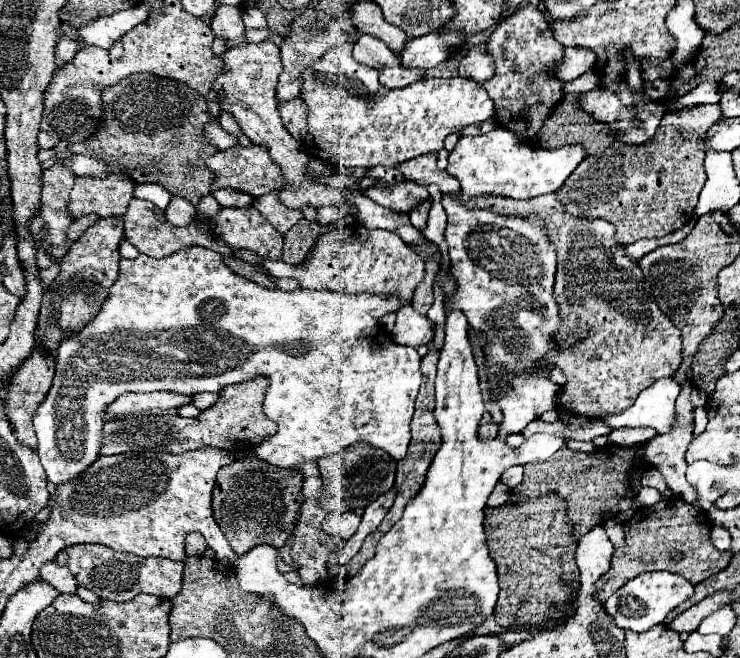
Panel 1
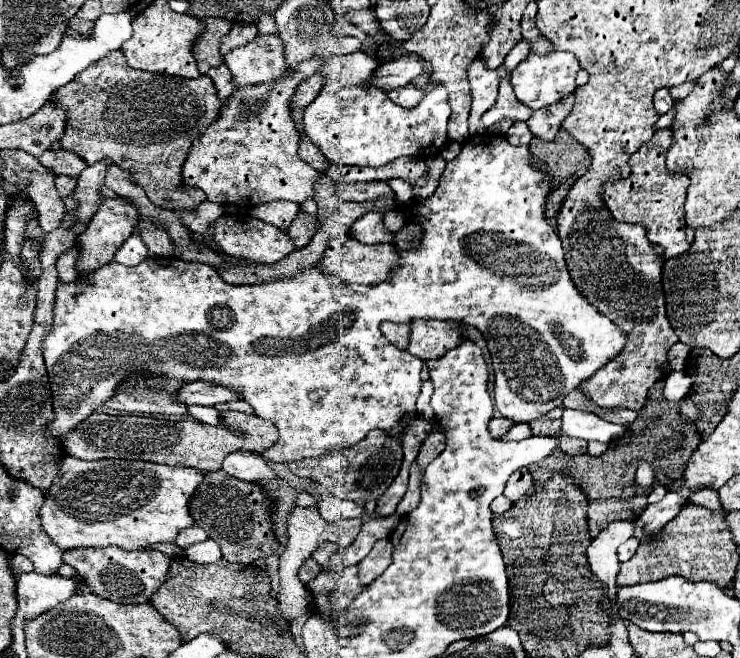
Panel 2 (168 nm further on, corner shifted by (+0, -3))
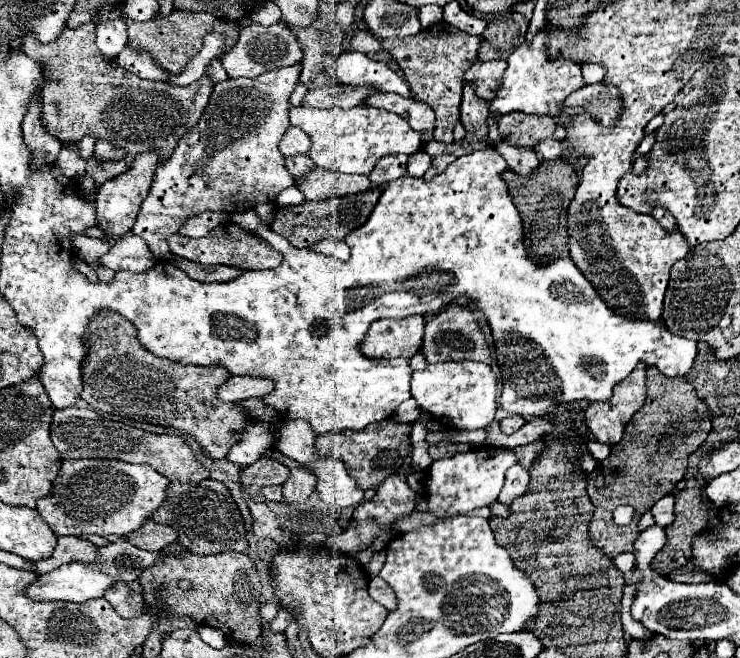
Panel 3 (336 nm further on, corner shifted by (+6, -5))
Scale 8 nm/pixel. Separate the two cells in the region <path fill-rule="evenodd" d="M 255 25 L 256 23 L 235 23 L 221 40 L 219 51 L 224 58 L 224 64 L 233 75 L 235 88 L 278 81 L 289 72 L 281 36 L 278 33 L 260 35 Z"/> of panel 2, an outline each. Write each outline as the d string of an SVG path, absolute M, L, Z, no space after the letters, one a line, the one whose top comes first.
M245 22L232 25L229 33L224 35L221 40L219 51L220 54L222 54L222 58L224 58L228 52L233 51L236 47L247 45L247 43L253 41L258 34L258 29L255 25L256 23Z
M278 33L257 34L247 45L228 52L224 64L233 75L235 88L278 81L289 72Z

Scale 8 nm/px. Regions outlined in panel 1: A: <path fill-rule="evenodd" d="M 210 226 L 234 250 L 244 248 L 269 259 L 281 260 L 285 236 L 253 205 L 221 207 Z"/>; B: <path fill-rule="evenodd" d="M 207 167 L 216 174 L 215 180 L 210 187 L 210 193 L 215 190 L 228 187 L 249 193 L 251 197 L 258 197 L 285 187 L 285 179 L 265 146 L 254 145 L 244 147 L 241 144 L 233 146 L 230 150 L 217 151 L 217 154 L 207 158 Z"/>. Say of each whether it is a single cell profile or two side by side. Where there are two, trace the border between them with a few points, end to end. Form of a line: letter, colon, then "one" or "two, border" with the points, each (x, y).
A: one
B: one

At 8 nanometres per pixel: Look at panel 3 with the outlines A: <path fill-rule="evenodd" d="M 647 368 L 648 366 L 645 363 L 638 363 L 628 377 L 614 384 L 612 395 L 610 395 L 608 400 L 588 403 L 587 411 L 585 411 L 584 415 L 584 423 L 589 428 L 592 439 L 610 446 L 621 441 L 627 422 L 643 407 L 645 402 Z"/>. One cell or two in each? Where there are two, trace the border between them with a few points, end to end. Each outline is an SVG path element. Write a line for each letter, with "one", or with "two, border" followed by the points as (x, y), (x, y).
A: one

